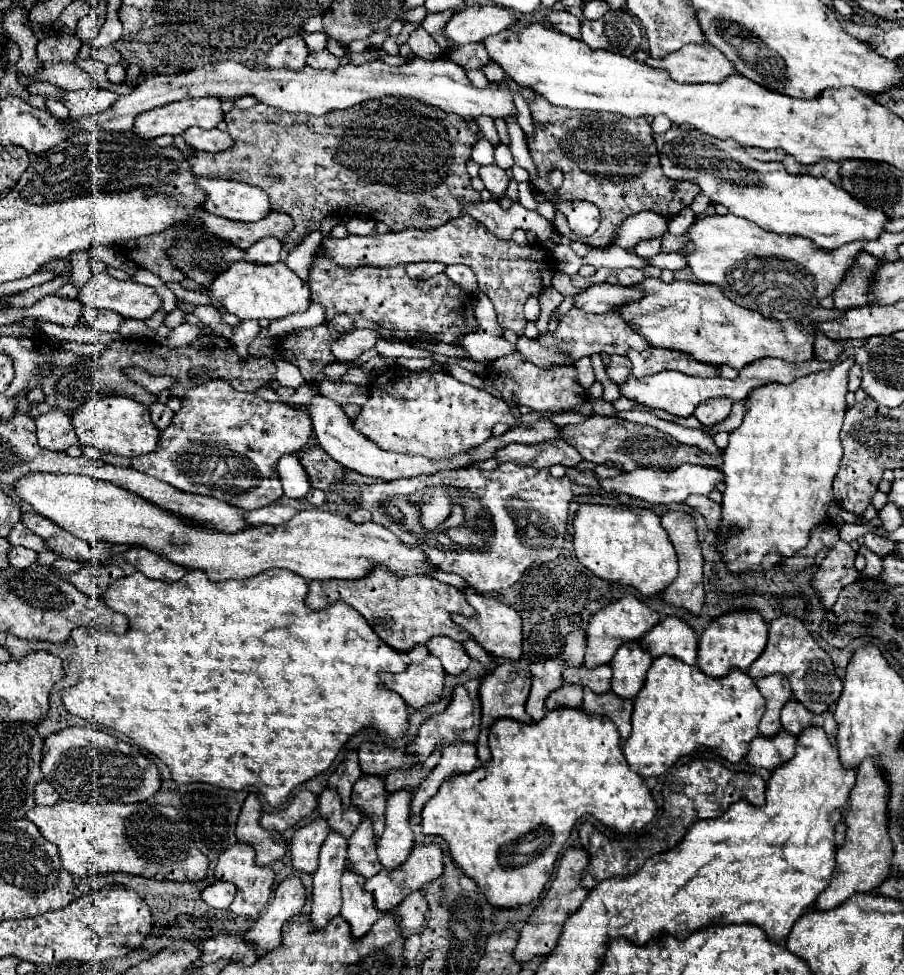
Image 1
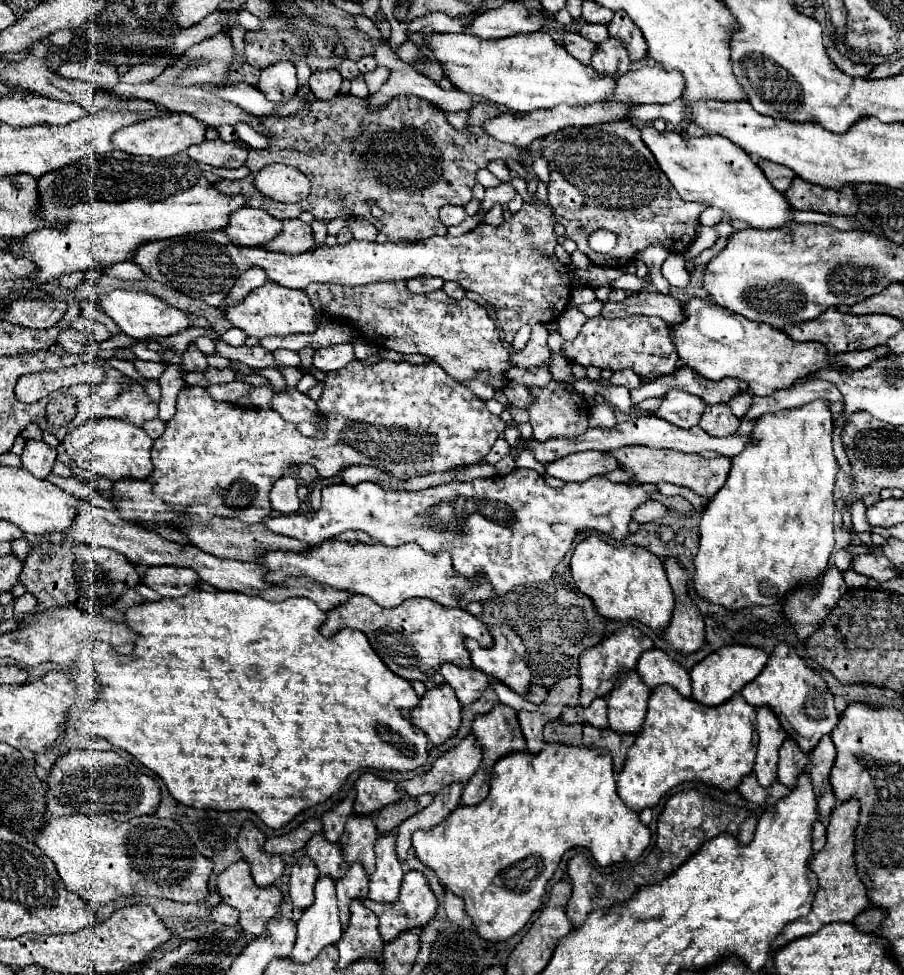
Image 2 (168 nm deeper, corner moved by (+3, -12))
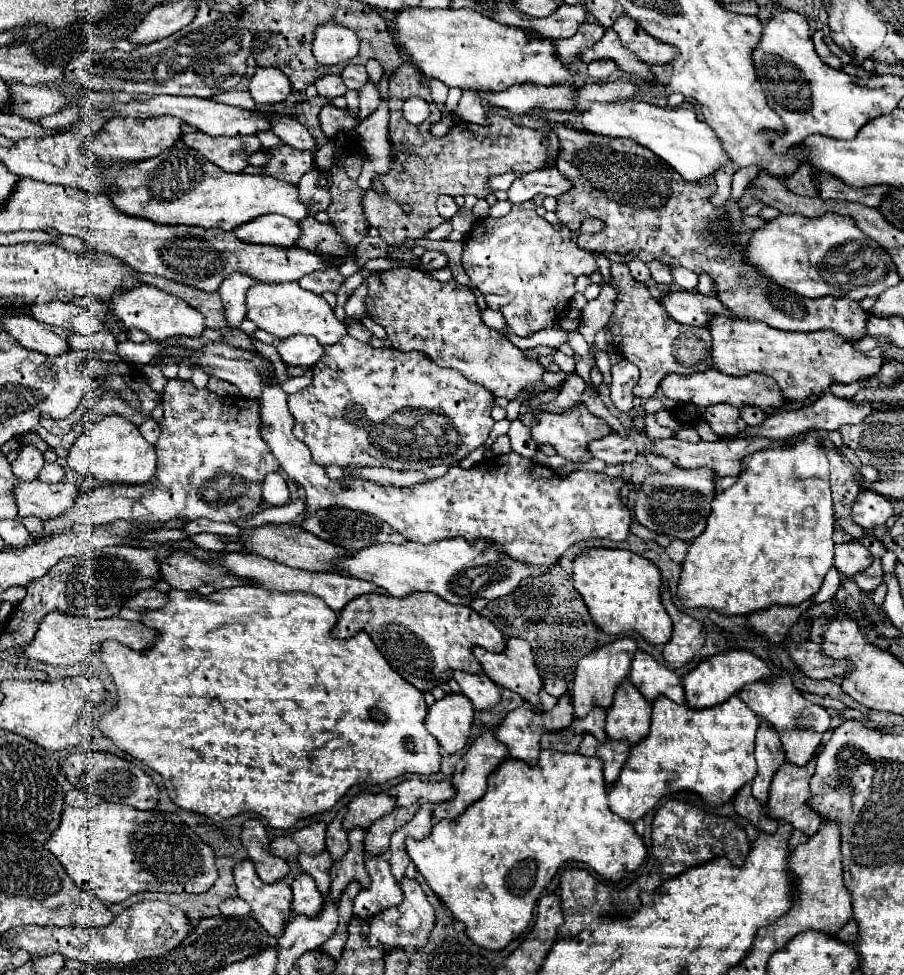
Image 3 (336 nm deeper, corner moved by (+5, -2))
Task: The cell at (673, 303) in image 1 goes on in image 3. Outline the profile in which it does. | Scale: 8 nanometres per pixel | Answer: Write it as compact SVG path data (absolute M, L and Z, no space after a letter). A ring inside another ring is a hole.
M713 316L709 318L707 330L713 338L713 368L731 374L745 376L749 372L761 372L771 376L787 400L805 400L811 394L827 392L833 382L857 382L877 374L885 362L881 350L875 348L869 354L857 352L851 342L837 338L831 330L819 332L783 332L767 326L765 322Z

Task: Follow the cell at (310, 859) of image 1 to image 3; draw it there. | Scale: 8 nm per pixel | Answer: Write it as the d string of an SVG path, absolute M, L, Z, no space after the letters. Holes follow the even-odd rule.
M299 874L293 884L293 912L305 916L317 916L321 912L321 892L317 890L309 874Z

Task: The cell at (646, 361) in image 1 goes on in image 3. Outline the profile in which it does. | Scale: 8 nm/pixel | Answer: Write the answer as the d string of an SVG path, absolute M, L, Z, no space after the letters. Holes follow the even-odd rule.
M709 368L705 372L697 372L691 376L669 374L661 380L659 388L673 402L687 402L687 404L695 404L695 406L711 406L711 404L725 402L735 408L739 408L743 404L751 404L757 408L775 408L785 402L781 390L777 390L777 382L773 382L773 378L759 374L759 372L753 372L747 376L727 376L727 374L721 374L713 368Z

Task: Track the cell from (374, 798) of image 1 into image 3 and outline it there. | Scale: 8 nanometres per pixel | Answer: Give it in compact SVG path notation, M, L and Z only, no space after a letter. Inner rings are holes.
M353 828L349 832L349 850L347 854L333 862L331 868L331 878L333 878L333 886L331 892L333 900L337 902L341 890L349 884L349 880L357 878L357 882L361 882L361 886L369 886L369 872L365 868L365 850L363 850L363 838L365 838L365 830L361 828Z

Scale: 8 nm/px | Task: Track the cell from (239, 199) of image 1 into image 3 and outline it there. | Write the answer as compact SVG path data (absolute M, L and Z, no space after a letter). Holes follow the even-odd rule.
M265 214L265 216L253 218L251 222L245 222L239 228L235 228L233 232L243 242L275 244L275 246L285 246L285 248L293 246L301 234L297 222L281 214Z

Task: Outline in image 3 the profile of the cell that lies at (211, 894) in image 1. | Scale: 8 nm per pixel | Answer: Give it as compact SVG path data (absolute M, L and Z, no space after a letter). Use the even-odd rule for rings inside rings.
M227 898L219 902L219 910L225 916L245 916L249 914L249 904L245 904L241 898Z

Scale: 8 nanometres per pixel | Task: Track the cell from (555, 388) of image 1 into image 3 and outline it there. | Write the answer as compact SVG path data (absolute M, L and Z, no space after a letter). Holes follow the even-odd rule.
M575 404L571 410L565 412L545 412L545 410L535 410L535 418L537 422L531 426L531 434L533 440L537 444L551 444L557 454L565 456L567 460L573 462L585 462L589 460L589 452L587 452L587 444L591 440L597 440L601 436L607 436L611 432L611 428L597 416L593 416L585 404Z

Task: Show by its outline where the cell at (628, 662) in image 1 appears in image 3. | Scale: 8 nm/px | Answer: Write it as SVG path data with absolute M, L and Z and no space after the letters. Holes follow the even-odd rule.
M625 678L617 690L613 704L607 708L605 732L611 740L639 742L649 732L651 724L651 704L641 696L641 692Z

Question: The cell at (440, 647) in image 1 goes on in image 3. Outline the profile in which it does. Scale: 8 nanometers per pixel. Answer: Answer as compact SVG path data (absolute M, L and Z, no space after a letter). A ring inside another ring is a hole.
M461 670L453 672L453 678L461 686L463 694L473 702L477 710L487 710L495 706L501 698L501 690L495 682L491 682L483 672L479 674L467 674Z

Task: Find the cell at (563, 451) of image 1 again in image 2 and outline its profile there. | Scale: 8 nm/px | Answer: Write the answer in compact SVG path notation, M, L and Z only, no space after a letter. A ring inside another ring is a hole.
M585 450L573 456L559 458L551 464L545 464L545 470L553 478L561 478L563 482L583 482L595 474L607 474L619 468L619 462L609 452Z

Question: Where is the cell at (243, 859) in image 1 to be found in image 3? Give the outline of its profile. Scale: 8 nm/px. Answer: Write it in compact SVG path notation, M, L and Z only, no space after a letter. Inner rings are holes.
M241 860L233 868L237 896L251 906L251 916L271 934L281 936L283 922L291 916L291 888L285 882L261 882L251 860Z

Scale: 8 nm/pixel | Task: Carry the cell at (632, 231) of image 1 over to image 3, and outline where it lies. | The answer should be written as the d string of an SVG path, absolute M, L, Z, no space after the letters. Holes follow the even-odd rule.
M651 260L649 264L649 270L651 270L651 278L657 282L657 284L671 284L673 282L673 276L669 272L669 268L665 264L661 264L659 260Z

